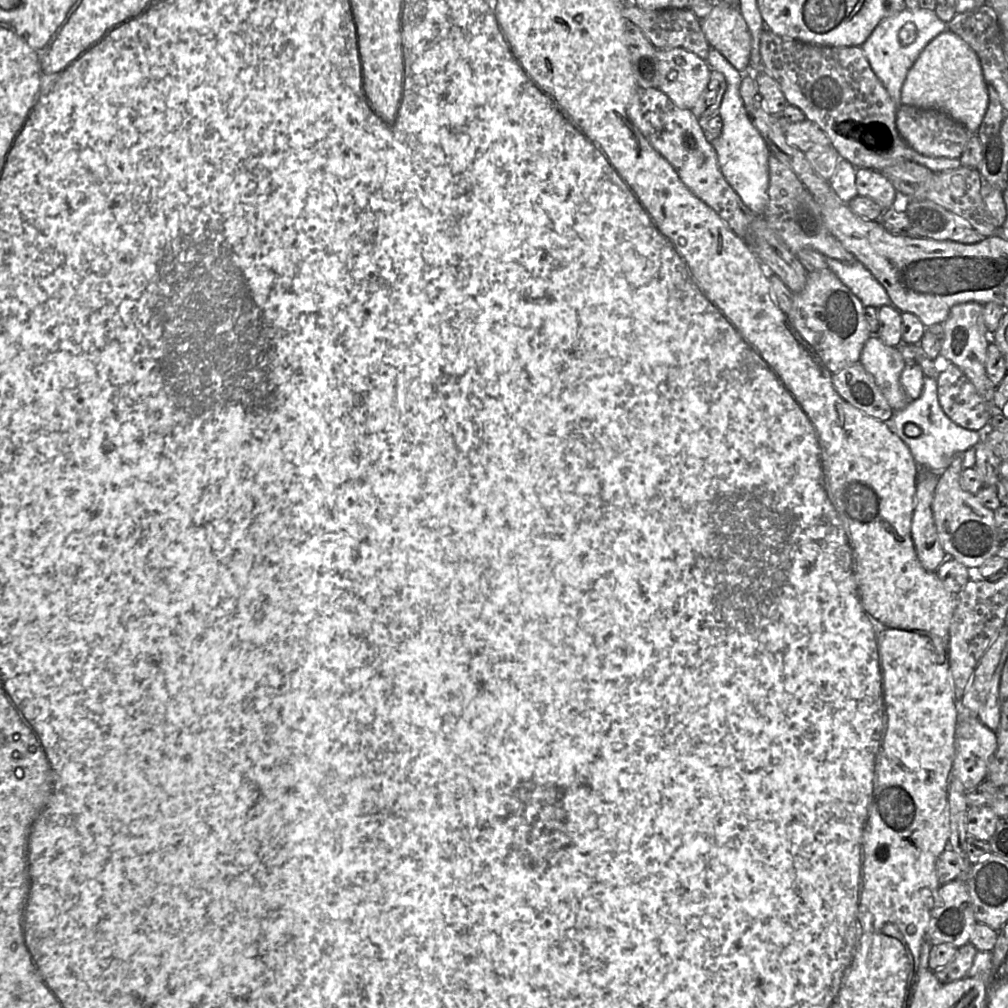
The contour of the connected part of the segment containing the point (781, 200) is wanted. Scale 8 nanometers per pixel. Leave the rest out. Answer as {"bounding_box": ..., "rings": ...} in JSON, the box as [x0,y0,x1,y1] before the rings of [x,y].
{"bounding_box":[762,154,855,263],"rings":[[[773,154],[768,159],[768,205],[762,217],[778,234],[789,250],[796,254],[802,249],[813,249],[826,257],[843,263],[853,263],[855,256],[826,227],[820,207],[796,174]]]}

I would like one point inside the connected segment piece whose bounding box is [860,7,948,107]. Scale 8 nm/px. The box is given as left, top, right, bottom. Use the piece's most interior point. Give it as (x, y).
(894, 45)

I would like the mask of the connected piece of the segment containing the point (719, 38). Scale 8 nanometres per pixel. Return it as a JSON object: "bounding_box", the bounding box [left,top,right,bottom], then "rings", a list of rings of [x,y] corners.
{"bounding_box":[700,4,751,72],"rings":[[[713,4],[710,14],[700,21],[700,26],[711,48],[716,49],[739,72],[749,71],[751,37],[737,6]]]}

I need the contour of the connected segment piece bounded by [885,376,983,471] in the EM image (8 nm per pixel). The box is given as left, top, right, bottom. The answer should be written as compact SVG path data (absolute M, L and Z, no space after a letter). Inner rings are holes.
M925 376L920 397L910 400L903 409L894 411L893 416L885 423L908 446L920 469L944 471L952 463L955 454L961 452L965 452L962 462L963 469L975 467L975 446L982 441L983 432L965 429L954 423L945 414L938 400L937 378ZM907 423L920 427L922 434L918 437L908 437L904 432Z

